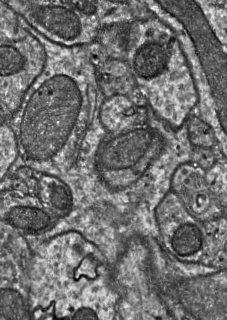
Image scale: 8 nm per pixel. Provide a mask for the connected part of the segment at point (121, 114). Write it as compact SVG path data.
M114 95L104 101L100 109L100 120L108 132L122 131L136 123L138 107L127 95Z

